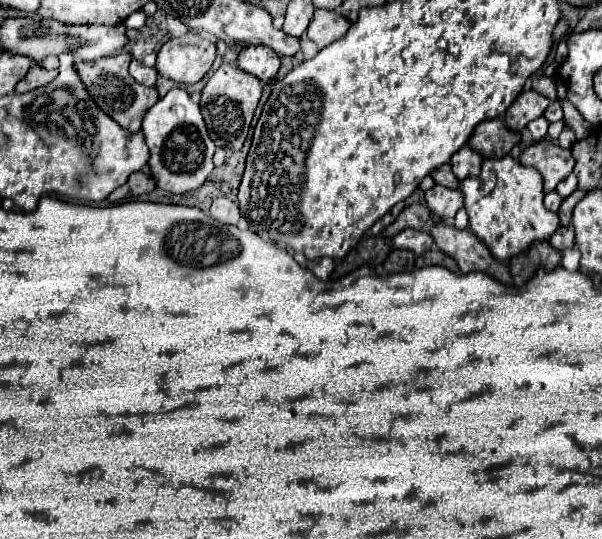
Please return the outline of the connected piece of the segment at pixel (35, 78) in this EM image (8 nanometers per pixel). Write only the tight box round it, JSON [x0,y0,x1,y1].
[16,66,58,94]

